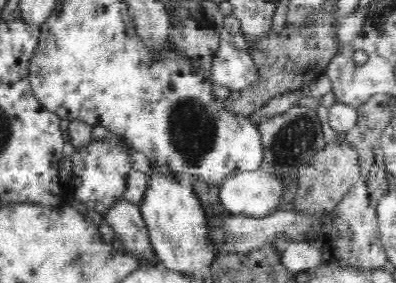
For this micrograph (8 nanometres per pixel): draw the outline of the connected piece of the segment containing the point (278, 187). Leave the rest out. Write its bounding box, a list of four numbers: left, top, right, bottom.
[219,169,283,218]

